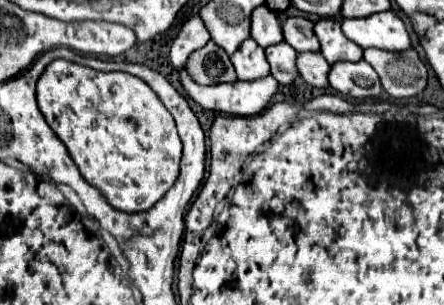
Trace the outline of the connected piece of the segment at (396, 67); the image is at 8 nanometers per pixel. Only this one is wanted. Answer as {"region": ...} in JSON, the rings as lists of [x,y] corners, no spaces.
{"region":[[[364,49],[364,61],[376,69],[384,91],[394,99],[414,97],[426,87],[426,65],[414,49]]]}

